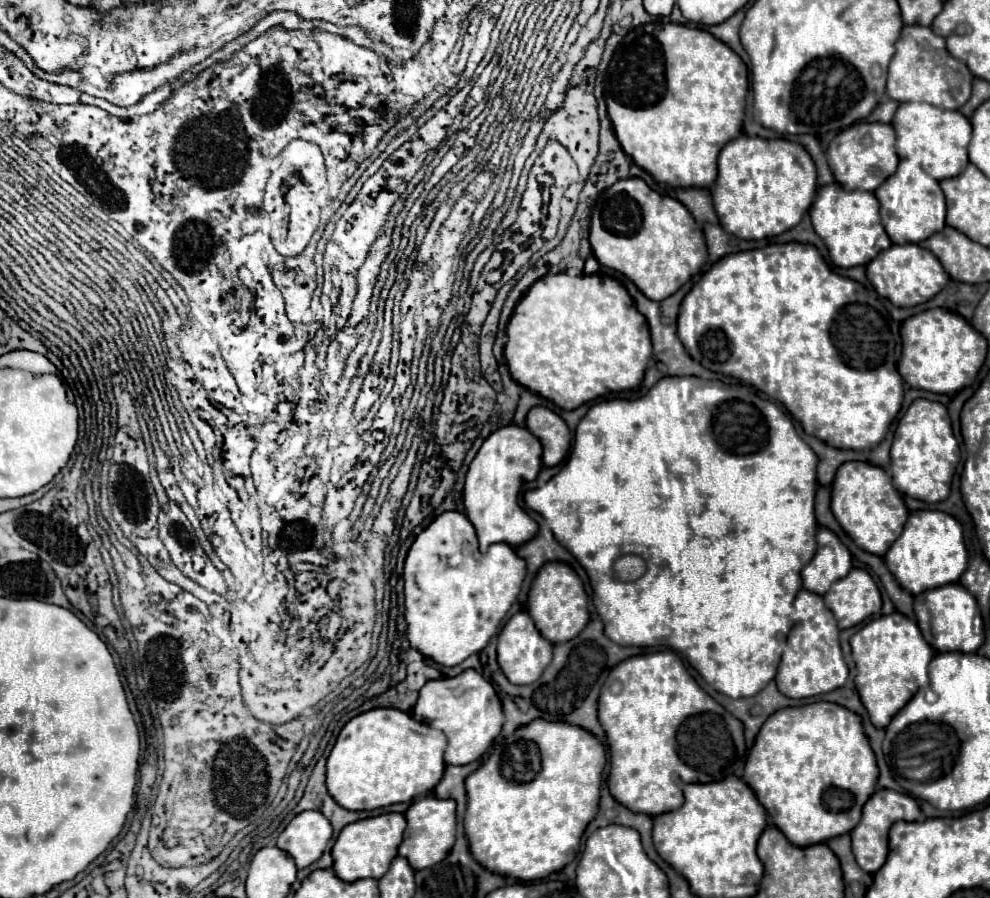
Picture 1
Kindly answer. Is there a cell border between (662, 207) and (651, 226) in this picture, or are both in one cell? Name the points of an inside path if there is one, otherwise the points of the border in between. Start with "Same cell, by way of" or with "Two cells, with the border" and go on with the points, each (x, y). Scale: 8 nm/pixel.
Same cell, by way of (664, 216)

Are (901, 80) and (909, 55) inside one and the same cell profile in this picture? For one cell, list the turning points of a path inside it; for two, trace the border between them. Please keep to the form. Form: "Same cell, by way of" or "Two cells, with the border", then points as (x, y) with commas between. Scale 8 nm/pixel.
Same cell, by way of (902, 67)

